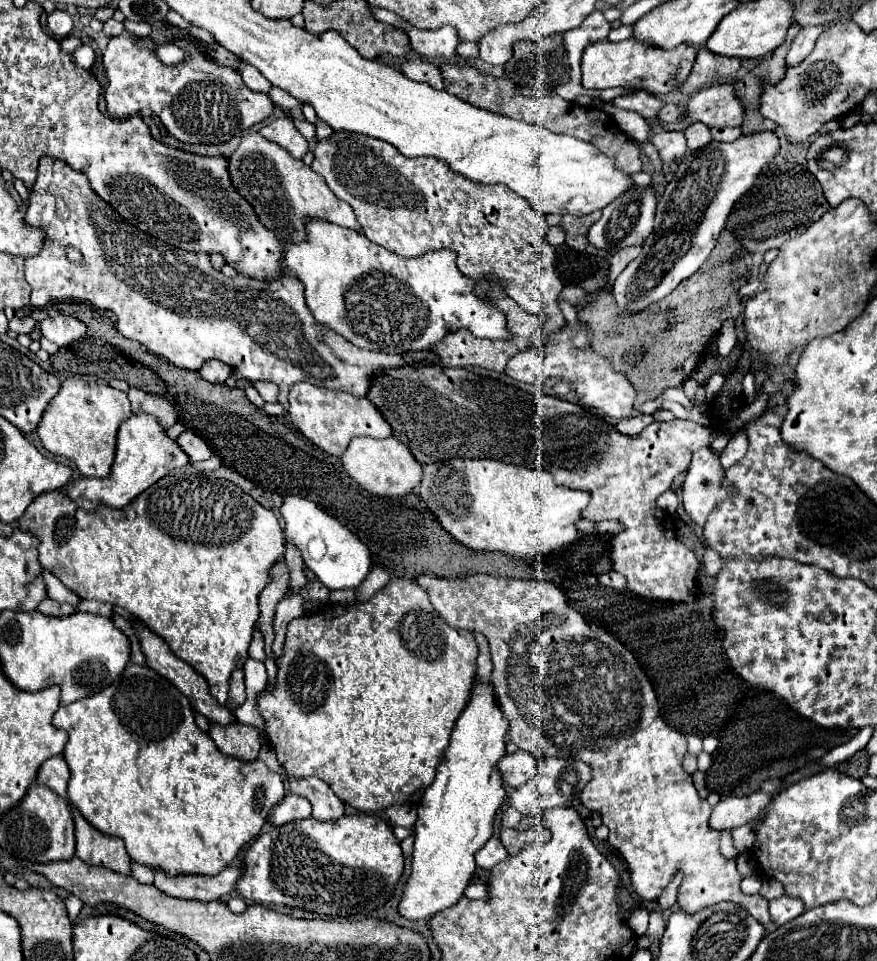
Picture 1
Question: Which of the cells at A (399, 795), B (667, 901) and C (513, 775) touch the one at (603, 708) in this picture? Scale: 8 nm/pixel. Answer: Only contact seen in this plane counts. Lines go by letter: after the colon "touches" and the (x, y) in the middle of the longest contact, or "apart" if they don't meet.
A: touches (437, 611)
B: touches (668, 884)
C: touches (529, 753)

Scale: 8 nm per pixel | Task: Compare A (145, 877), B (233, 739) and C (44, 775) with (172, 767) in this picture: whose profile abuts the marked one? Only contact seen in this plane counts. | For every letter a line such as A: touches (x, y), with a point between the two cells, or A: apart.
A: touches (143, 865)
B: touches (227, 755)
C: touches (67, 772)

